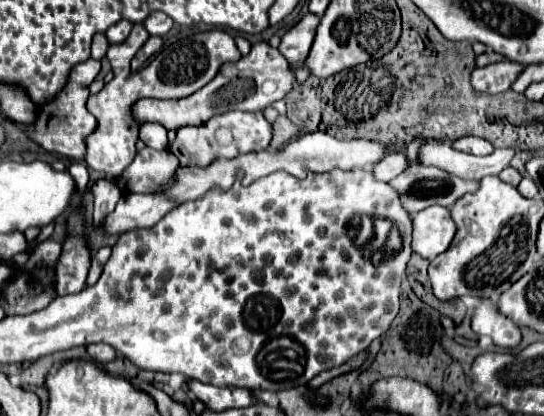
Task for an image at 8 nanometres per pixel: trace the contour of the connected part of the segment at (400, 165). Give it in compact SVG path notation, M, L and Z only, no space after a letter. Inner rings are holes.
M393 155L393 157L387 157L383 159L381 163L377 163L373 167L373 177L377 177L377 181L391 181L393 177L397 177L401 171L405 171L407 167L407 157L405 155Z

